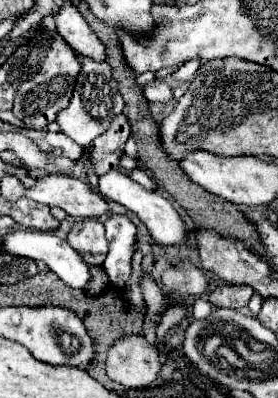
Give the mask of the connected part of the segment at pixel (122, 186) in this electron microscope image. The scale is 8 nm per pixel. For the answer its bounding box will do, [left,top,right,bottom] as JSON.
[99,169,191,245]

